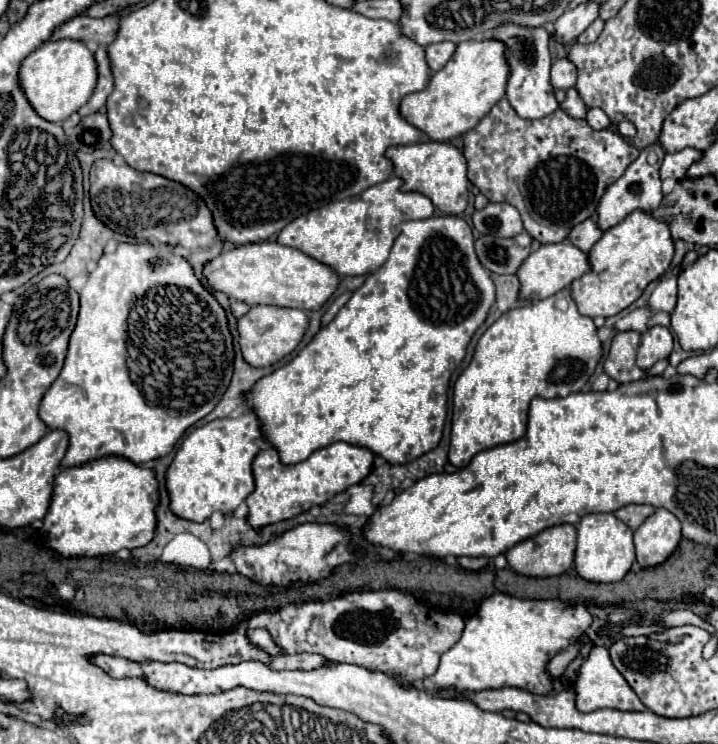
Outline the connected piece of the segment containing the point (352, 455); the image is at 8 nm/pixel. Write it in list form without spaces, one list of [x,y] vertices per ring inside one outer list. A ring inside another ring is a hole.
[[[334,442],[326,448],[320,448],[304,462],[298,462],[292,466],[280,464],[274,448],[266,448],[258,452],[258,456],[252,462],[252,474],[254,474],[256,488],[246,498],[250,526],[256,532],[262,532],[262,528],[270,524],[290,520],[294,516],[308,512],[314,506],[326,504],[336,494],[348,490],[354,484],[360,484],[362,478],[370,474],[372,460],[374,460],[374,454],[370,450],[358,448],[346,442]]]

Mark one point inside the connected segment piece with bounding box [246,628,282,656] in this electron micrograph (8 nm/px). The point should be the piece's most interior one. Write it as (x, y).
(259, 637)

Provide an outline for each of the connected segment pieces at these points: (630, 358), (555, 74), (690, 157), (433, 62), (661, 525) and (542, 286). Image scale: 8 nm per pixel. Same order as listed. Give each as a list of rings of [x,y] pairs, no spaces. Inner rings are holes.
[[[636,330],[618,332],[614,336],[610,352],[604,360],[604,372],[610,378],[618,380],[620,384],[646,378],[644,370],[640,370],[636,366],[636,350],[640,346],[640,340],[642,340],[642,334]],[[640,372],[642,372],[642,376],[640,376]]]
[[[562,58],[552,64],[550,82],[554,90],[570,90],[576,84],[576,68],[568,58]]]
[[[684,148],[680,152],[666,154],[664,162],[662,162],[662,168],[660,168],[660,178],[662,180],[666,180],[666,178],[682,180],[686,170],[690,168],[690,164],[696,162],[700,156],[702,156],[702,152],[694,150],[694,148]]]
[[[438,42],[438,44],[426,46],[426,62],[428,62],[430,70],[432,72],[440,70],[450,60],[454,50],[456,50],[454,42]]]
[[[658,508],[634,532],[636,562],[642,568],[662,564],[680,542],[680,520],[672,512]]]
[[[558,242],[558,244],[542,244],[536,252],[532,252],[518,268],[516,276],[520,280],[520,300],[542,300],[558,290],[564,290],[572,284],[572,280],[580,278],[584,272],[588,272],[588,260],[582,250],[572,246],[570,242]]]

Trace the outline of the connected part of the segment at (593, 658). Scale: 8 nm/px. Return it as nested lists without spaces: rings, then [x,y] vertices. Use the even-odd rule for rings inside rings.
[[[594,646],[588,660],[580,668],[580,676],[574,684],[576,688],[576,706],[580,712],[592,712],[600,708],[616,708],[616,710],[644,710],[644,704],[638,700],[634,690],[628,686],[624,676],[614,668],[610,654],[604,646]]]

